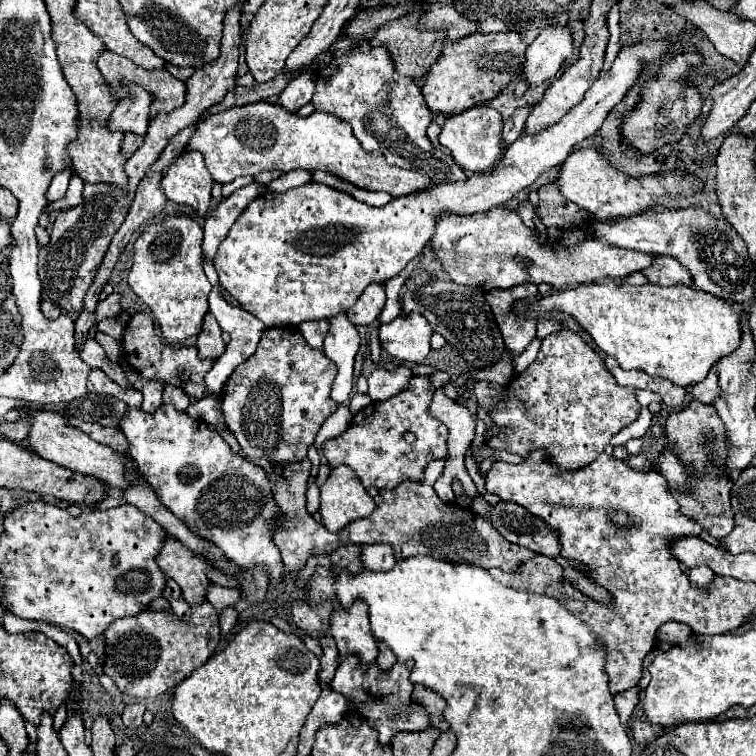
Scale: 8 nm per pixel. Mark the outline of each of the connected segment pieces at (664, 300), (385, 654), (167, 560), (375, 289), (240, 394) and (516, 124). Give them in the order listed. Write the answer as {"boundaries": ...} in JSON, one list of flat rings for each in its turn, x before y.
{"boundaries":[[[600,280,592,284,582,284,546,298,540,298,536,304,530,304,532,310,542,312,564,312,572,316,596,342,596,346,620,362,624,370,644,370,650,376,660,376,670,380,676,386,692,386,706,378,710,368,722,358,732,354,740,344,738,320,744,316,742,304,730,304,718,300,702,290,690,286,670,286,662,288,656,284,622,284,616,280]],[[378,644,378,648,380,648,380,654,378,654,378,658,376,658,376,664,378,664,378,668,380,668,382,672,388,672,388,670,394,666,396,656,394,656,394,652,390,652,388,648,384,648,384,644]],[[168,536,156,560,162,572,182,588,182,596,190,606,202,604,206,600,206,590,212,582,206,576,208,564,204,558,192,554,182,542]],[[370,284,366,292,362,292,360,300,346,312,348,320,354,322,356,326,372,324,380,316,384,304,386,304,384,284]],[[298,328,264,330,258,350,246,360,246,364,240,364,232,372,222,392,222,414,226,418,226,426,236,436,244,456,250,460,266,458,272,464,294,464,304,460,326,416,334,414,338,408,338,404,330,398,334,372,334,362,326,358,324,352,308,346]],[[518,108,506,122,504,122,504,144,512,144,514,140,518,140,518,136,522,134,522,128,524,128,524,122,530,114,530,108]]]}

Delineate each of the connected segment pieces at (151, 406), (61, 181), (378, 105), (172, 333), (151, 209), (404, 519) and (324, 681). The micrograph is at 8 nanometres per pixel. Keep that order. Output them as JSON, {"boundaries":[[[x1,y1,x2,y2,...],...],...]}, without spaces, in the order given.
{"boundaries":[[[148,382,148,384,144,384,144,388,142,388,142,394,144,394,142,410,154,412,156,408,160,408,162,406,162,390,164,390,162,382]],[[66,168,64,172,60,172,60,174,56,174,56,176,52,178,52,184,50,184,48,192,46,192,48,202,54,202,54,200,64,198,64,194,66,194,66,190,68,190,68,180,70,180,70,176,72,176,72,170]],[[362,42,348,56,334,58,318,74,312,104,320,112,328,112,346,120,362,148,366,152,380,152,392,166,422,172,434,184,468,178,466,172,452,160,452,156,434,148,426,138,432,112,426,106,420,88,394,70,390,54,384,48,370,48,368,42]],[[168,216,152,224,134,244,134,266,128,274,128,284,158,322,166,342,184,342,202,332,212,288,202,262,202,228,188,216]],[[194,124,192,126,186,126,182,132,178,132,172,140,170,140,170,144,166,146,166,150,160,154,160,158,148,168,148,172,146,172,146,176,140,180,140,184,138,184,138,188,136,188,136,194,134,194,134,202,132,202,132,206,130,206,130,210,128,210,128,214,126,214,126,220,124,220,124,224,120,226,120,230,116,232,116,236,114,236,114,240,112,240,112,244,110,244,110,248,108,248,108,252,106,252,106,256,104,256,104,260,102,260,102,264,100,264,100,268,96,270,96,276,94,276,94,282,92,282,92,286,88,288,88,292,86,292,86,298,84,298,84,310,80,312,80,316,78,316,78,320,76,320,76,332,74,332,74,338,76,338,76,352,80,352,82,350,82,344,84,344,84,338,86,338,86,334,88,334,88,330,94,326,94,322,96,322,96,316,94,316,94,310,96,310,96,306,98,306,98,294,102,292,102,288,104,288,104,284,110,280,110,274,112,274,112,268,114,268,114,264,116,264,116,260,118,260,118,256,120,256,120,252,126,248,126,244,128,244,128,240,130,240,130,236,132,236,132,232,140,226,140,224,144,224,146,220,150,220,150,218,154,218,154,216,158,216,162,210,164,210,164,206,166,206,166,194,164,194,164,188,162,188,162,174,164,174,164,170,166,170,166,166,168,164,172,164,174,160,176,160,176,156,178,154,182,154,182,148,186,146,186,140,190,138,190,132,194,132]],[[442,462,428,464,422,482,404,480,394,490,382,490,380,496,384,502,376,506,370,516,348,524,348,542,390,542,394,546,396,558,430,554,438,560,464,562,484,570,500,568,504,572,516,572,524,560,534,556,534,552,518,548,518,544,510,544,506,538,498,536,498,530,486,518,476,516,470,508,442,502,432,488,434,482,442,476,442,466]],[[322,636,320,644,324,648,324,656,320,658,320,686,322,690,330,690,328,682,332,682,338,668,338,648,332,636]]]}

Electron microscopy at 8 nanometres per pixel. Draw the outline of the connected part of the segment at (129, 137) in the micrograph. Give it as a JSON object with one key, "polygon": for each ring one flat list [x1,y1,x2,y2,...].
{"polygon":[[128,132,126,134,126,140,124,140,124,152,130,156,132,152,136,152,142,146,142,142,144,142,144,136,138,136,134,132]]}

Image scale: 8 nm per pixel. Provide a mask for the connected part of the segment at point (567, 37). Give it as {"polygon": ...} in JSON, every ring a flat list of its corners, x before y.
{"polygon":[[544,28,526,48,524,80,530,86,548,82,568,56,572,56,572,32,568,28]]}

